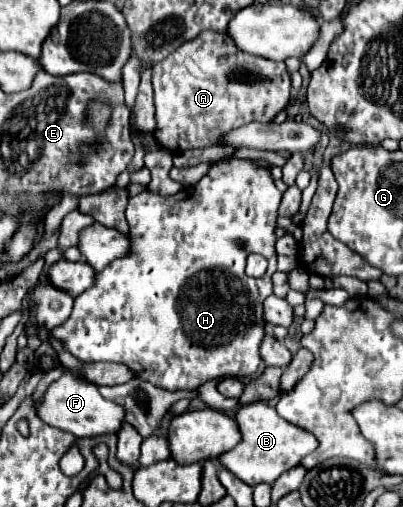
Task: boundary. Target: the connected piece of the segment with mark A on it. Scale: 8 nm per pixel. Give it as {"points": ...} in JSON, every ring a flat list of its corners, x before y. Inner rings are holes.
{"points":[[205,30,153,66,153,90,157,108,155,140,163,150,177,154,187,148,207,148,223,132,253,120,273,120,289,104,291,78,285,62,243,54,223,32]]}

